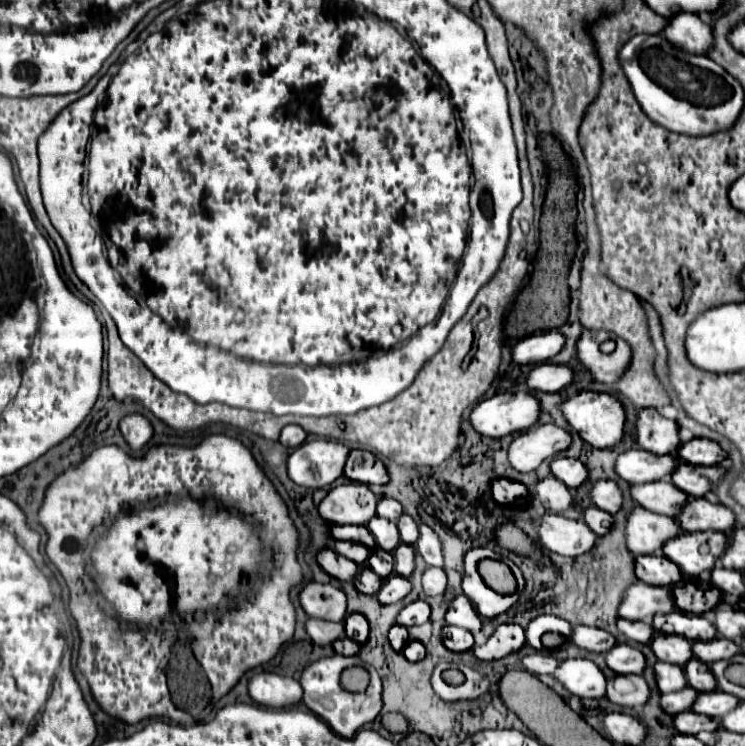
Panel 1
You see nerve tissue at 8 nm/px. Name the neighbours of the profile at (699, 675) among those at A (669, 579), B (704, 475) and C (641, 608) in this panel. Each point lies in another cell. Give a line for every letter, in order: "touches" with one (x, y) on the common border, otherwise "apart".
A: apart
B: apart
C: apart

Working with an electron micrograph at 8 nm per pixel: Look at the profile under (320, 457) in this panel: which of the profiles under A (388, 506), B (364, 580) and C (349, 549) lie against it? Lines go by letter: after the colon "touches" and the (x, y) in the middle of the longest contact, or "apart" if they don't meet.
A: apart
B: apart
C: apart

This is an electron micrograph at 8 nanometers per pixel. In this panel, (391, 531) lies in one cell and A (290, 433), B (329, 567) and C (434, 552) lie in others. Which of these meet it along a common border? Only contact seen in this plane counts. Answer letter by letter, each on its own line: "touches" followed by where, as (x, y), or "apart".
A: apart
B: apart
C: apart

